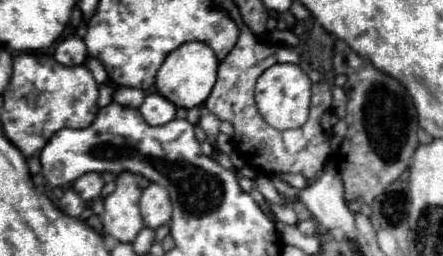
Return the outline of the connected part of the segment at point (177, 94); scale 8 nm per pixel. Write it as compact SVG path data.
M186 42L180 48L172 50L164 64L160 66L156 74L156 90L162 94L166 100L170 100L178 108L194 108L206 102L214 82L216 82L216 70L218 70L218 60L216 54L210 46L202 42Z

